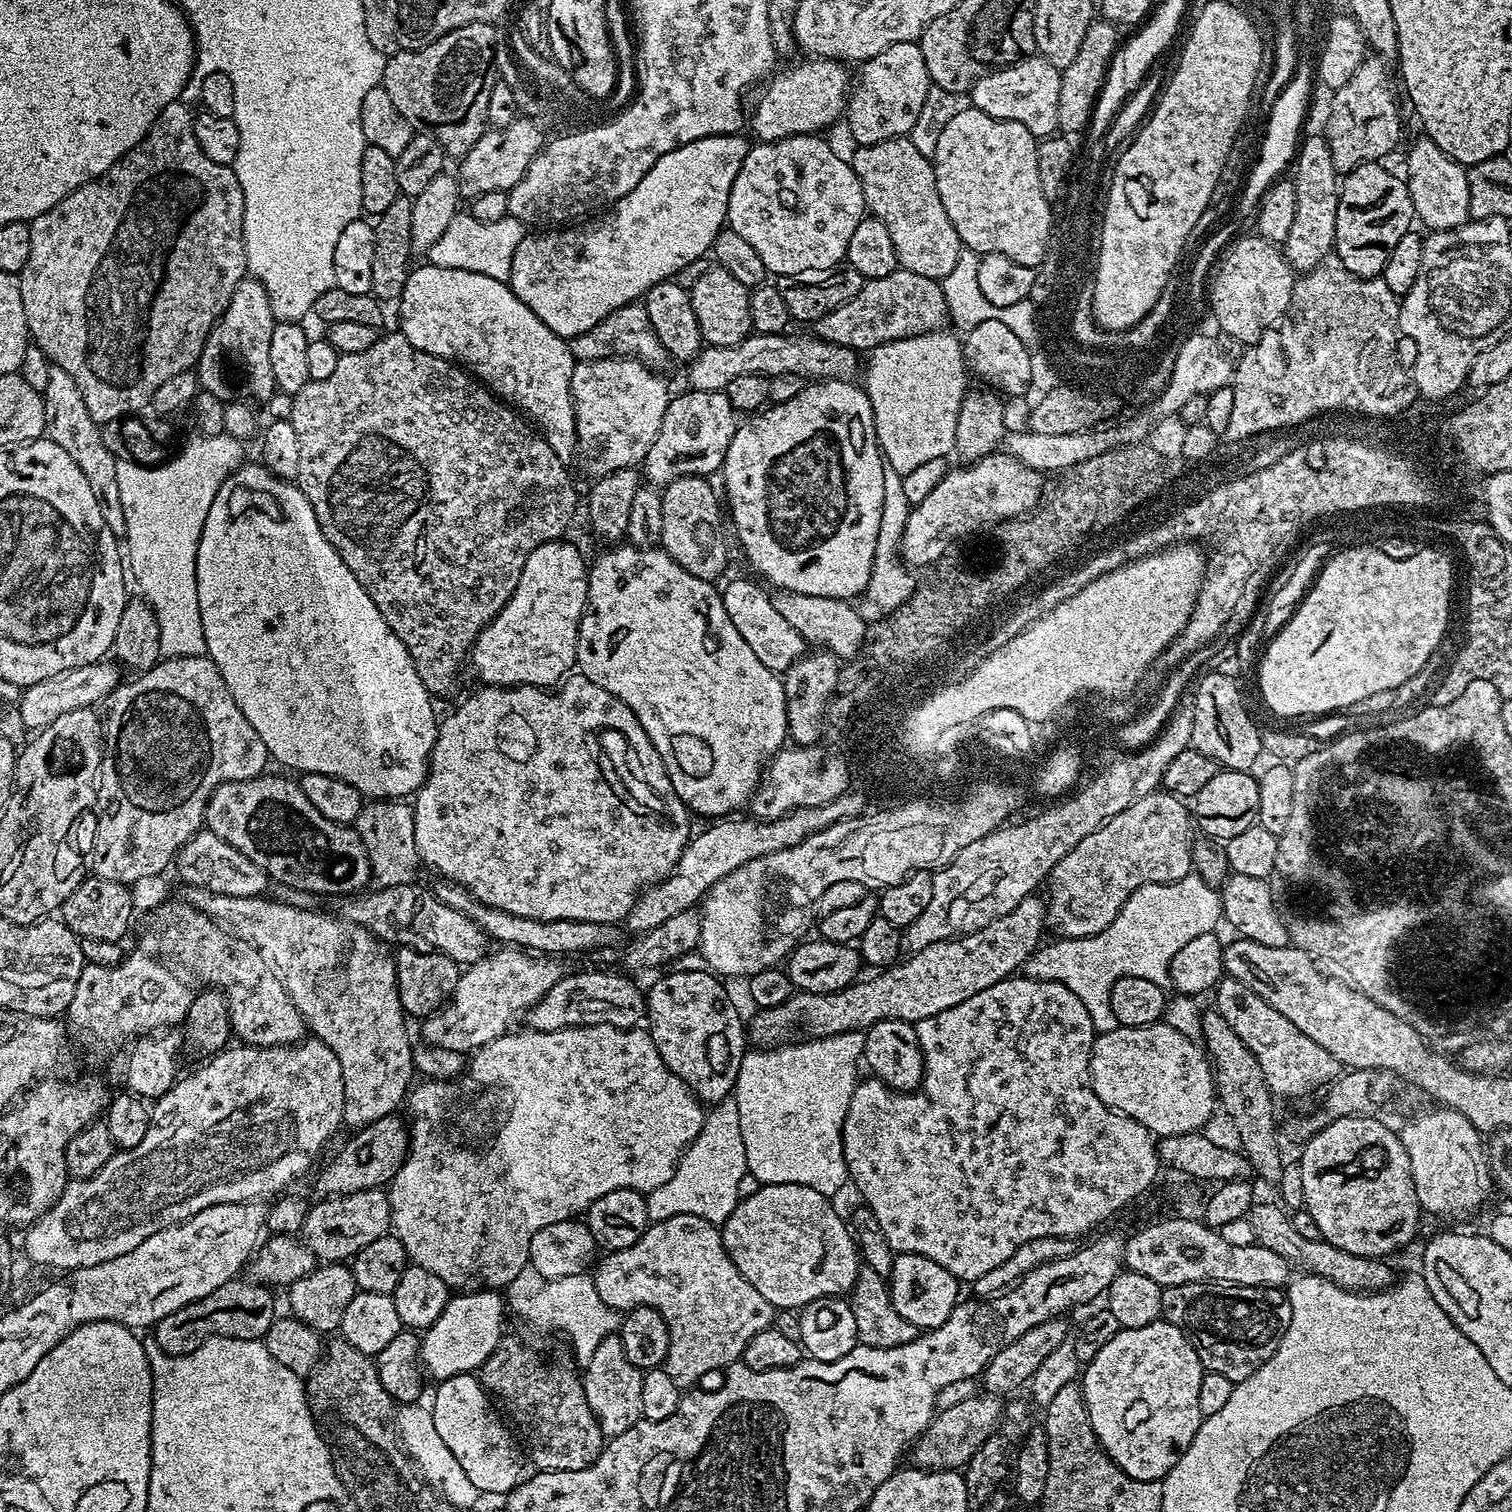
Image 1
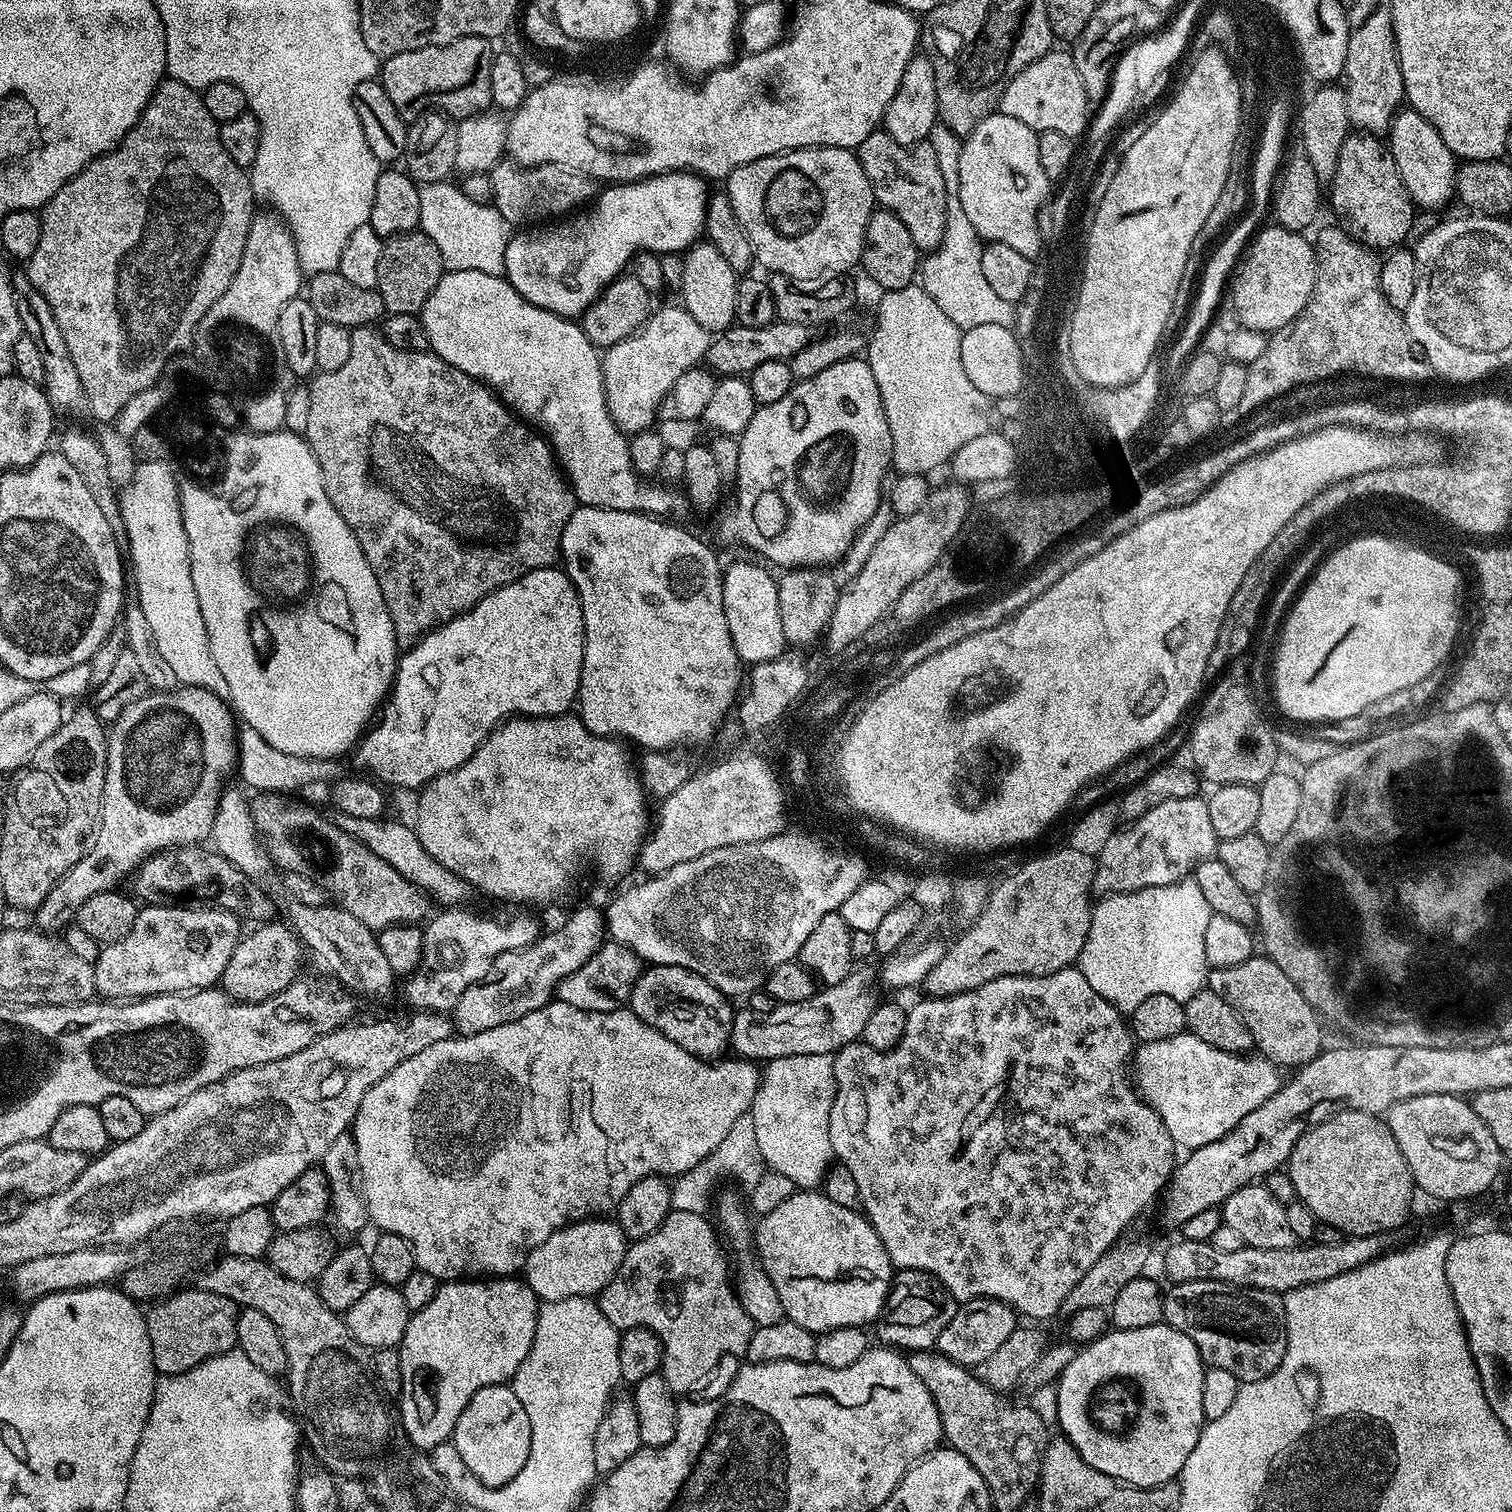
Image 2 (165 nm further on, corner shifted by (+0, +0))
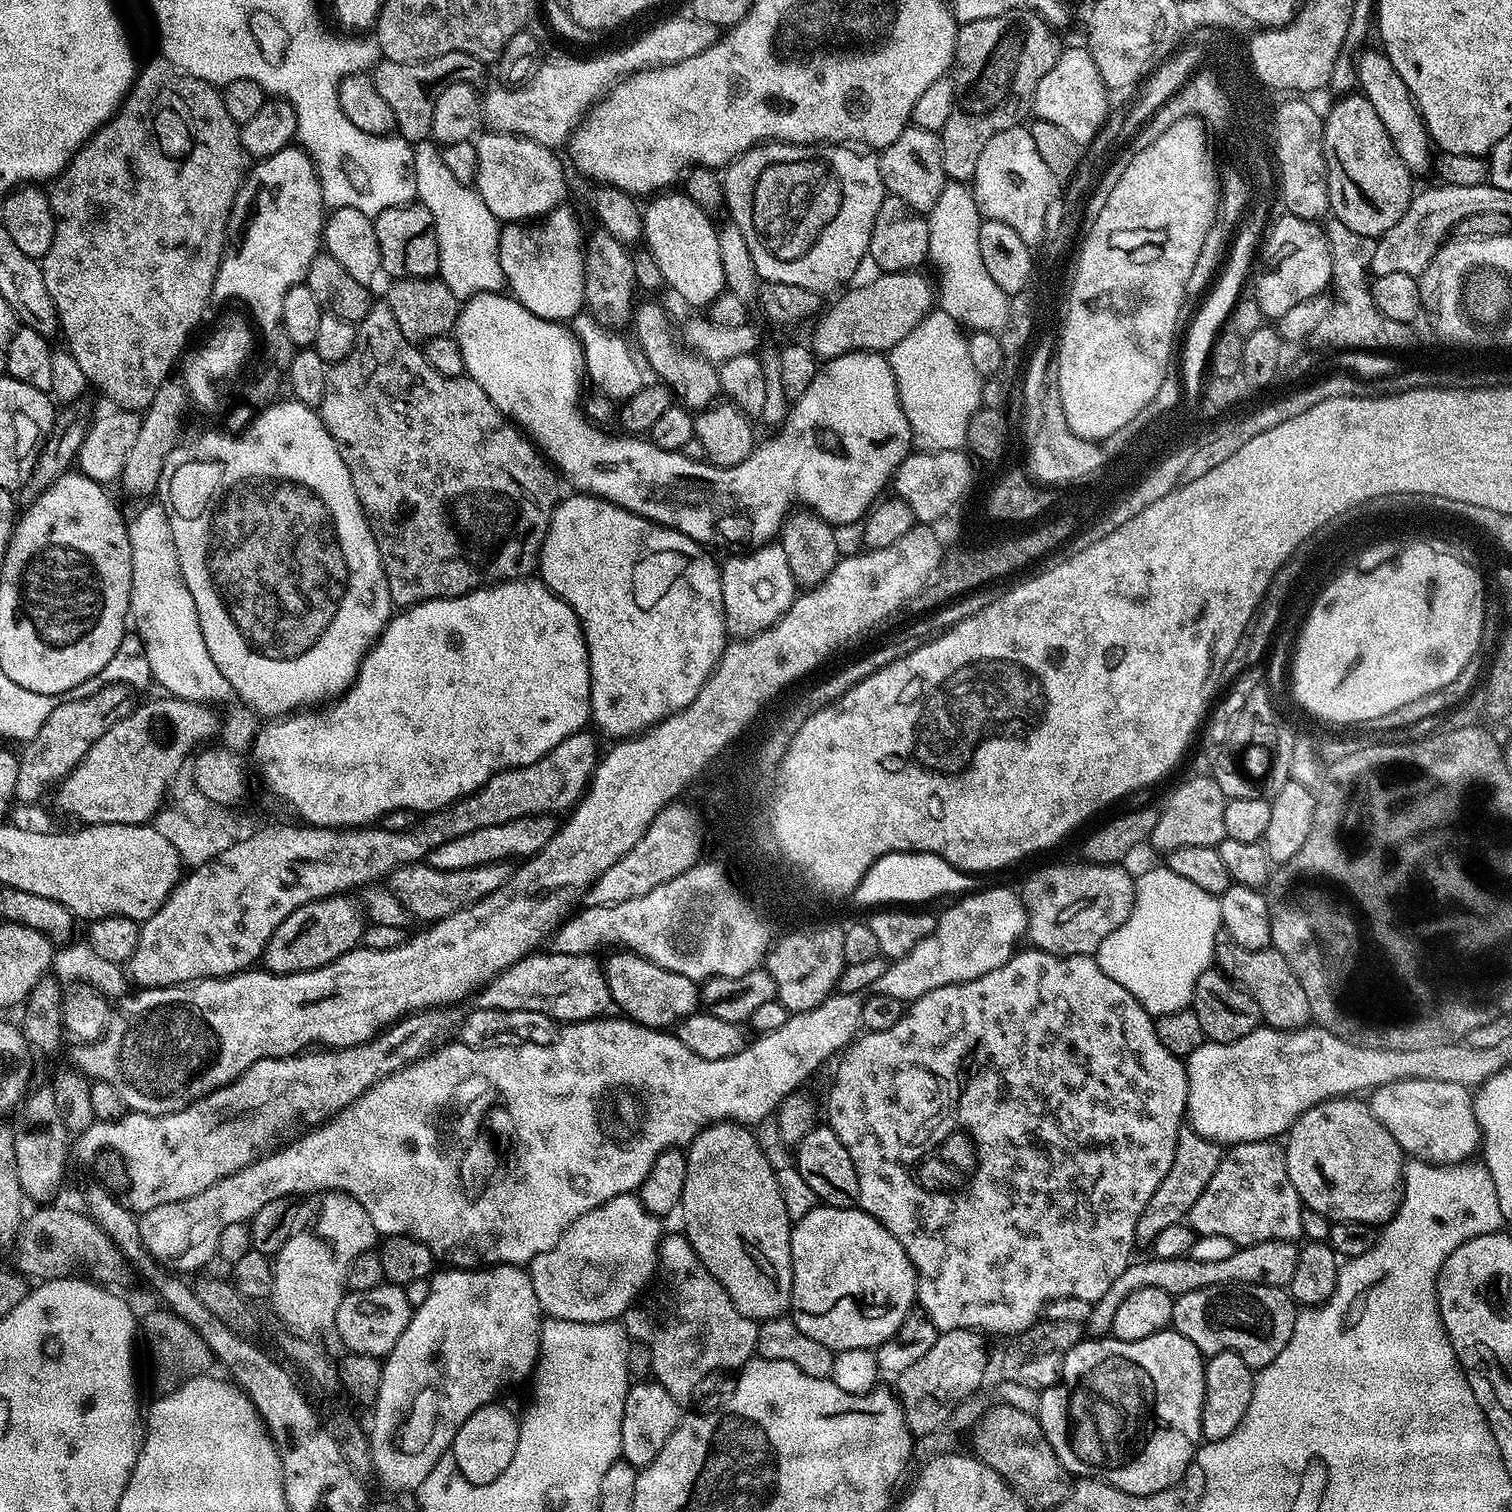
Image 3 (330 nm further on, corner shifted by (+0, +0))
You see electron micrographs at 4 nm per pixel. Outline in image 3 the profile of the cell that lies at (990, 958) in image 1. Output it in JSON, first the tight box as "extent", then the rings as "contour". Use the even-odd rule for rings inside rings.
{"extent":[1022,862,1136,956],"contour":[[[1079,862],[1080,864],[1052,864],[1049,868],[1040,868],[1028,876],[1028,881],[1022,887],[1022,899],[1024,910],[1028,914],[1028,927],[1026,940],[1029,940],[1033,949],[1041,952],[1049,952],[1055,956],[1092,956],[1102,946],[1107,936],[1118,928],[1132,912],[1132,903],[1136,900],[1136,881],[1133,873],[1128,873],[1120,864],[1093,864],[1091,862]]]}

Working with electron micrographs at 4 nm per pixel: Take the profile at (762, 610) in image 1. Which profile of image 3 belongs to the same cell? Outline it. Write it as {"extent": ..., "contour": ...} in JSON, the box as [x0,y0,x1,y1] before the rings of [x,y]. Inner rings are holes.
{"extent":[720,543,798,638],"contour":[[[779,543],[753,547],[745,556],[732,556],[720,569],[724,621],[729,637],[747,638],[774,626],[796,601],[798,586],[790,574],[790,564]]]}

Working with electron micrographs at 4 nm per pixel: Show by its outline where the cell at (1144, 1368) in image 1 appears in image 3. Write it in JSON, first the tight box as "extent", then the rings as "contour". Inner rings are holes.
{"extent":[1038,1330,1205,1496],"contour":[[[1175,1330],[1150,1334],[1150,1338],[1142,1338],[1138,1342],[1126,1342],[1115,1338],[1081,1339],[1065,1354],[1064,1360],[1061,1362],[1059,1381],[1040,1392],[1038,1419],[1054,1454],[1058,1454],[1062,1466],[1073,1477],[1104,1480],[1107,1484],[1112,1484],[1126,1494],[1145,1496],[1146,1494],[1154,1494],[1158,1490],[1166,1490],[1170,1486],[1180,1483],[1180,1479],[1186,1474],[1186,1470],[1194,1463],[1202,1443],[1200,1419],[1204,1405],[1205,1363],[1205,1357],[1198,1350],[1198,1346],[1194,1346],[1194,1342],[1190,1342],[1190,1338],[1186,1338],[1181,1332]]]}

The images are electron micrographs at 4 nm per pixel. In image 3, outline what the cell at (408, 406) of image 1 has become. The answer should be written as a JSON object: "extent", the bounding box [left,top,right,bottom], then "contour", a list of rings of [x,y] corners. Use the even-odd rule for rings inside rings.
{"extent":[318,302,562,606],"contour":[[[384,302],[373,303],[370,314],[366,314],[366,318],[362,318],[356,325],[354,350],[350,350],[350,354],[346,354],[342,362],[331,365],[327,369],[327,374],[326,394],[318,409],[320,420],[334,438],[338,454],[342,454],[342,462],[346,462],[346,470],[350,470],[350,482],[354,482],[354,494],[358,494],[358,502],[374,534],[374,542],[378,546],[393,605],[411,606],[421,604],[423,600],[444,600],[448,596],[464,596],[468,592],[473,592],[475,588],[503,584],[506,580],[528,578],[537,571],[542,542],[548,533],[550,518],[562,499],[561,481],[553,465],[541,455],[535,443],[509,417],[498,411],[494,402],[486,398],[486,390],[482,390],[478,382],[469,380],[467,375],[438,374],[438,370],[434,370],[434,366],[430,366],[430,362],[424,357],[423,351],[413,341],[407,340],[402,330],[398,330],[394,314]]]}

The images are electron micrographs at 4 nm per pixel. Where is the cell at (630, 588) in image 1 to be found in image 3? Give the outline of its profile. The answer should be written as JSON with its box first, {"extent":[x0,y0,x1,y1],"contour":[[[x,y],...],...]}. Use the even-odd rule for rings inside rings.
{"extent":[538,494,730,738],"contour":[[[587,494],[565,495],[557,504],[554,514],[550,518],[550,526],[546,538],[542,542],[540,562],[538,565],[539,579],[551,590],[555,596],[561,596],[574,610],[576,617],[580,619],[580,629],[584,631],[584,641],[588,647],[588,669],[590,670],[590,706],[592,714],[591,723],[597,724],[602,731],[612,738],[631,738],[647,732],[655,724],[680,712],[698,698],[698,690],[712,676],[716,664],[720,660],[730,637],[724,621],[724,603],[722,602],[722,582],[720,581],[721,565],[711,556],[705,545],[691,540],[686,534],[678,530],[668,528],[664,524],[655,524],[652,520],[642,518],[625,508],[619,508],[617,504],[611,504],[609,500],[603,500],[601,496],[589,496]]]}

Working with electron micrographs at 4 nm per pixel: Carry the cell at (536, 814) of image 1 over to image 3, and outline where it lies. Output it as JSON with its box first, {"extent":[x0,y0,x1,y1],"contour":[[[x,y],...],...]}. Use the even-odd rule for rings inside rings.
{"extent":[427,815,558,870],"contour":[[[551,815],[523,816],[520,820],[511,820],[498,826],[486,826],[482,830],[474,830],[474,834],[466,834],[462,838],[454,838],[442,846],[435,848],[427,858],[427,864],[438,870],[458,870],[479,864],[494,864],[507,861],[507,856],[527,858],[536,855],[547,846],[550,838],[558,830],[558,824]]]}

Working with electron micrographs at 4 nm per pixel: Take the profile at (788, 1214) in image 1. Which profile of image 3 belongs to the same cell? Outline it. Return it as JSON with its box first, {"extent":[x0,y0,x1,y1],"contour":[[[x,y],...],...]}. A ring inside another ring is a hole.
{"extent":[790,1206,917,1354],"contour":[[[817,1206],[810,1210],[801,1220],[795,1221],[792,1225],[792,1302],[790,1305],[790,1319],[802,1330],[802,1334],[814,1338],[814,1342],[822,1342],[834,1354],[842,1350],[858,1350],[859,1348],[870,1348],[875,1350],[879,1344],[885,1344],[888,1340],[895,1337],[896,1331],[904,1325],[904,1320],[913,1311],[917,1303],[916,1298],[916,1271],[898,1238],[886,1230],[877,1220],[865,1212],[863,1208],[830,1208],[827,1206]]]}

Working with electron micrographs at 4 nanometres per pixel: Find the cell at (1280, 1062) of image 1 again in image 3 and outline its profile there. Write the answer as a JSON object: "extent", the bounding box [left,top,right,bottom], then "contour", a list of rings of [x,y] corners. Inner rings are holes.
{"extent":[1214,938,1312,1028],"contour":[[[1220,938],[1216,941],[1214,964],[1229,980],[1235,982],[1257,1003],[1260,1019],[1269,1028],[1302,1028],[1312,1020],[1310,1002],[1295,977],[1294,970],[1282,958],[1282,954],[1269,946],[1262,950],[1246,950],[1232,940]]]}

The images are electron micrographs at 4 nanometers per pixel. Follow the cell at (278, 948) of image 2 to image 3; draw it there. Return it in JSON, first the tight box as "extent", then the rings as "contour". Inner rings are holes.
{"extent":[263,894,366,976],"contour":[[[337,894],[298,906],[298,910],[274,930],[270,942],[264,947],[263,967],[277,976],[309,972],[334,963],[339,956],[357,947],[363,941],[366,920],[358,911],[357,901],[347,898],[347,895]]]}

